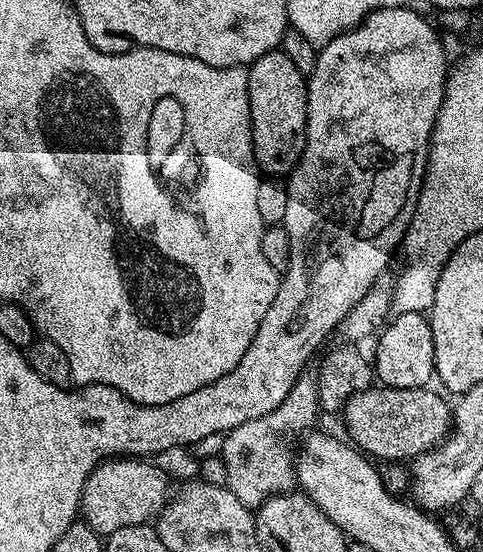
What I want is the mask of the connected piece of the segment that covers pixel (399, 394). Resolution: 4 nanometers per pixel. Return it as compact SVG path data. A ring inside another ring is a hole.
M372 385L370 388L354 394L347 400L342 410L342 418L348 429L347 438L352 445L366 455L384 463L400 463L410 461L426 451L439 446L451 432L454 418L450 403L446 403L430 387L414 389L394 389L383 385Z

